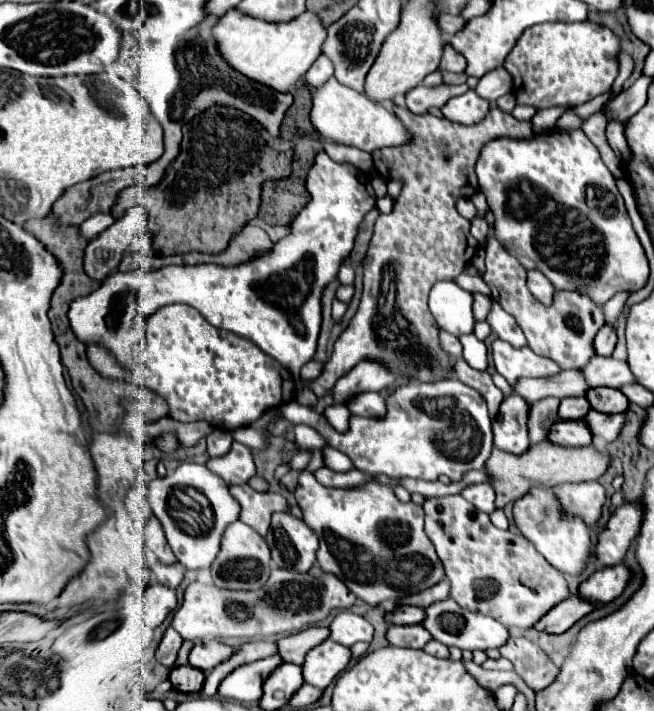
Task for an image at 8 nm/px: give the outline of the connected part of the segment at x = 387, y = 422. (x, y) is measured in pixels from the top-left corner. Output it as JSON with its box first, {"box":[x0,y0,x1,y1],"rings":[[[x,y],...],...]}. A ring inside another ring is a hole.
{"box":[280,378,492,480],"rings":[[[458,378],[440,380],[432,384],[422,384],[418,380],[406,382],[392,396],[388,396],[388,412],[384,418],[352,416],[350,430],[346,434],[332,430],[324,416],[320,416],[308,406],[300,406],[296,400],[286,402],[284,406],[280,406],[280,410],[282,416],[292,424],[308,424],[316,428],[332,448],[338,448],[340,452],[350,456],[354,466],[358,470],[364,470],[366,474],[384,474],[388,478],[416,478],[416,480],[438,480],[440,474],[446,474],[450,480],[460,480],[464,472],[484,468],[492,452],[492,422],[488,416],[486,402],[474,388],[462,384]],[[442,398],[448,398],[448,410],[442,408],[440,404],[434,404],[434,400]]]}

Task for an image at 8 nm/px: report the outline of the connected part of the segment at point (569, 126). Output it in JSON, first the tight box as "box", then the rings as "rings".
{"box":[558,110,584,132],"rings":[[[568,110],[568,112],[564,112],[562,116],[560,116],[560,120],[558,120],[558,128],[562,128],[562,130],[566,130],[566,132],[570,132],[570,130],[576,130],[576,128],[580,128],[582,126],[582,122],[584,120],[580,120],[572,110]]]}

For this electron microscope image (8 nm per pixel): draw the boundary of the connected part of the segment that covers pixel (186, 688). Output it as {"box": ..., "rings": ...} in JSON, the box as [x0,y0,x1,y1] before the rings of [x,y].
{"box":[170,666,204,694],"rings":[[[178,666],[170,672],[170,682],[180,692],[186,692],[186,694],[200,692],[200,686],[204,684],[204,674],[194,666]]]}

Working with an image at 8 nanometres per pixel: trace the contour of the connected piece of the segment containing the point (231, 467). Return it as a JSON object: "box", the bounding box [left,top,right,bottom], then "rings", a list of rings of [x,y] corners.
{"box":[206,442,256,486],"rings":[[[234,442],[228,454],[220,458],[210,458],[206,466],[208,470],[212,470],[212,474],[220,476],[228,486],[246,484],[248,478],[256,474],[252,452],[240,442]]]}

